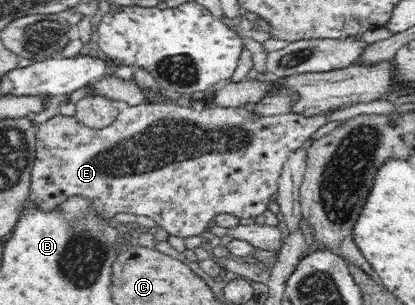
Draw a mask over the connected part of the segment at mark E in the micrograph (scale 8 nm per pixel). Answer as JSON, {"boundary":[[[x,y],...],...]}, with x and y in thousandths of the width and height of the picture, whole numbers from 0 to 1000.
{"boundary":[[[340,341],[330,348],[311,344],[292,361],[282,387],[246,423],[222,423],[195,407],[178,380],[157,380],[142,370],[111,400],[94,407],[84,433],[84,531],[75,551],[72,643],[84,672],[99,685],[120,692],[140,685],[140,675],[166,646],[200,639],[219,659],[219,679],[239,692],[243,711],[263,718],[287,695],[313,695],[330,711],[349,708],[366,715],[383,741],[390,741],[410,770],[451,780],[453,774],[475,774],[504,741],[513,708],[520,702],[559,702],[571,715],[614,715],[643,689],[648,649],[663,636],[670,620],[670,590],[692,525],[694,505],[730,479],[730,466],[749,452],[749,439],[764,433],[773,413],[788,407],[793,380],[805,367],[795,364],[769,370],[747,384],[730,374],[696,370],[663,380],[629,380],[619,370],[598,367],[581,351],[533,351],[508,348],[506,354],[477,364],[443,348],[402,341]]]}

